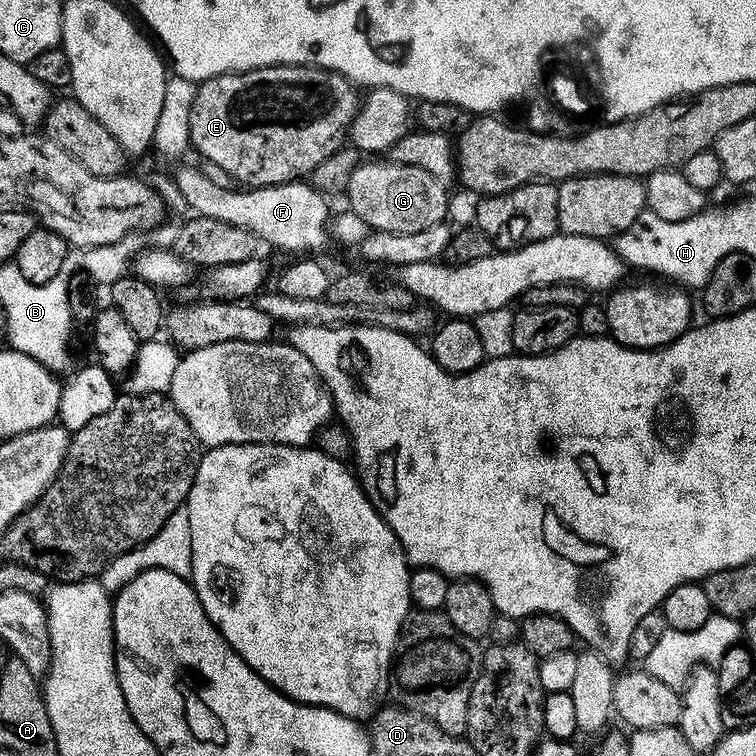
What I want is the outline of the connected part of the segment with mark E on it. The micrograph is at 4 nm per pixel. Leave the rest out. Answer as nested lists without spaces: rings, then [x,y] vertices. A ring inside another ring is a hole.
[[[277,64],[270,68],[252,68],[249,72],[227,72],[205,80],[197,87],[187,123],[188,139],[191,147],[201,152],[200,156],[203,159],[222,166],[222,169],[232,176],[233,181],[240,183],[241,180],[241,185],[263,188],[266,184],[287,184],[289,180],[307,177],[320,162],[324,162],[335,151],[345,146],[348,127],[352,125],[352,120],[356,117],[356,109],[359,108],[360,101],[357,85],[347,80],[342,74],[329,72],[327,68],[314,68],[307,64]]]

